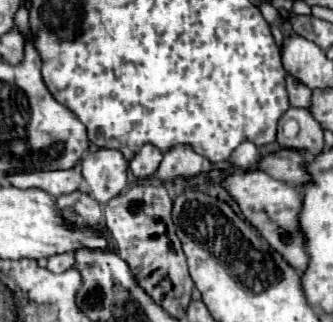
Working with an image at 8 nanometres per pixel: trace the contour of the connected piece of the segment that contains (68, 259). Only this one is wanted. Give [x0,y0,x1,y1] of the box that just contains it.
[48,254,74,272]

